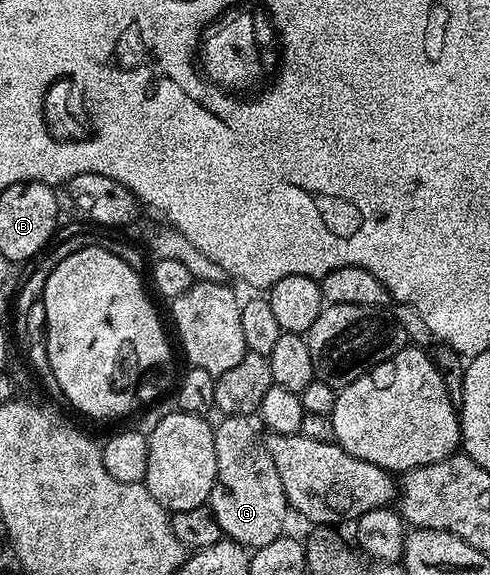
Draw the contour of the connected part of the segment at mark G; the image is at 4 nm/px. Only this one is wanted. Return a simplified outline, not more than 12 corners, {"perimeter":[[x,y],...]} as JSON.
{"perimeter":[[247,417],[214,424],[208,509],[247,550],[283,535],[280,474]]}

